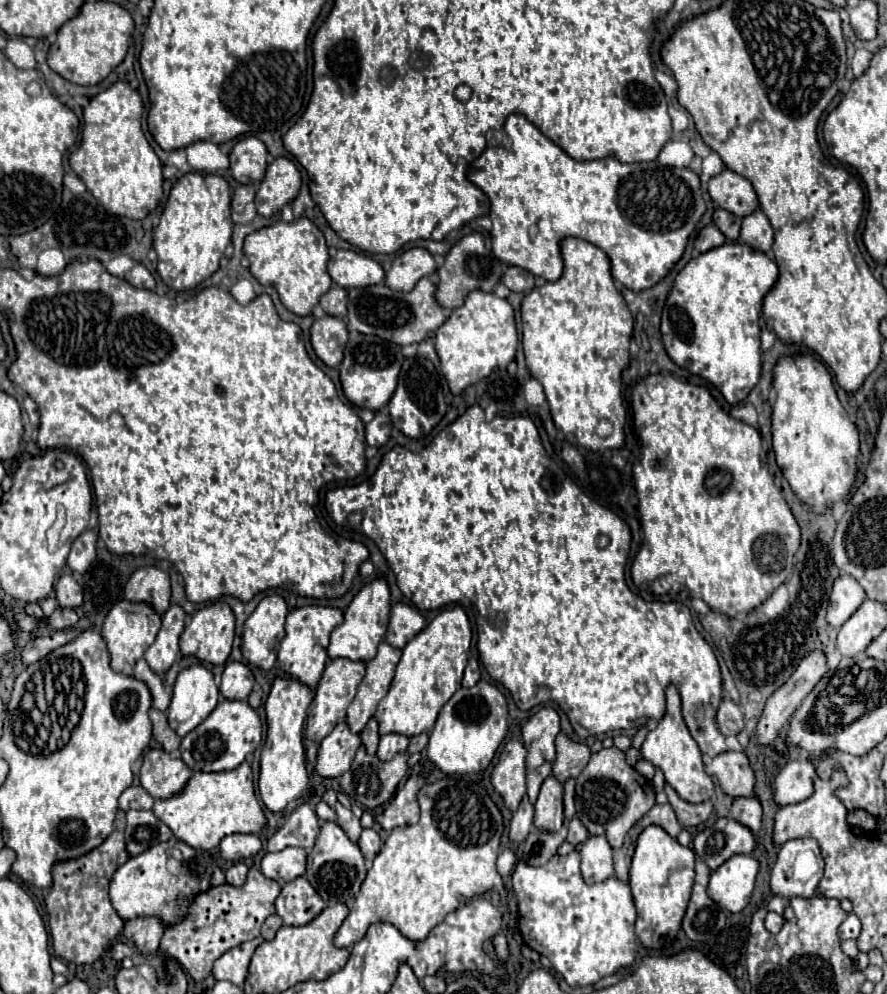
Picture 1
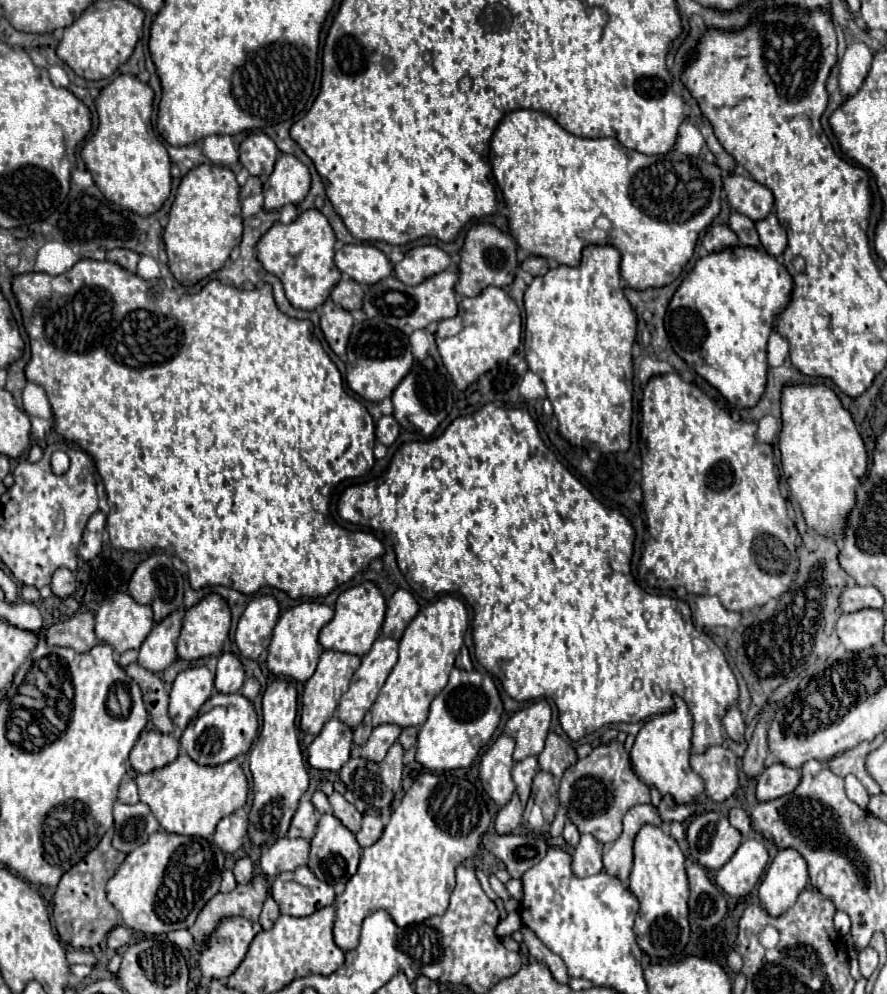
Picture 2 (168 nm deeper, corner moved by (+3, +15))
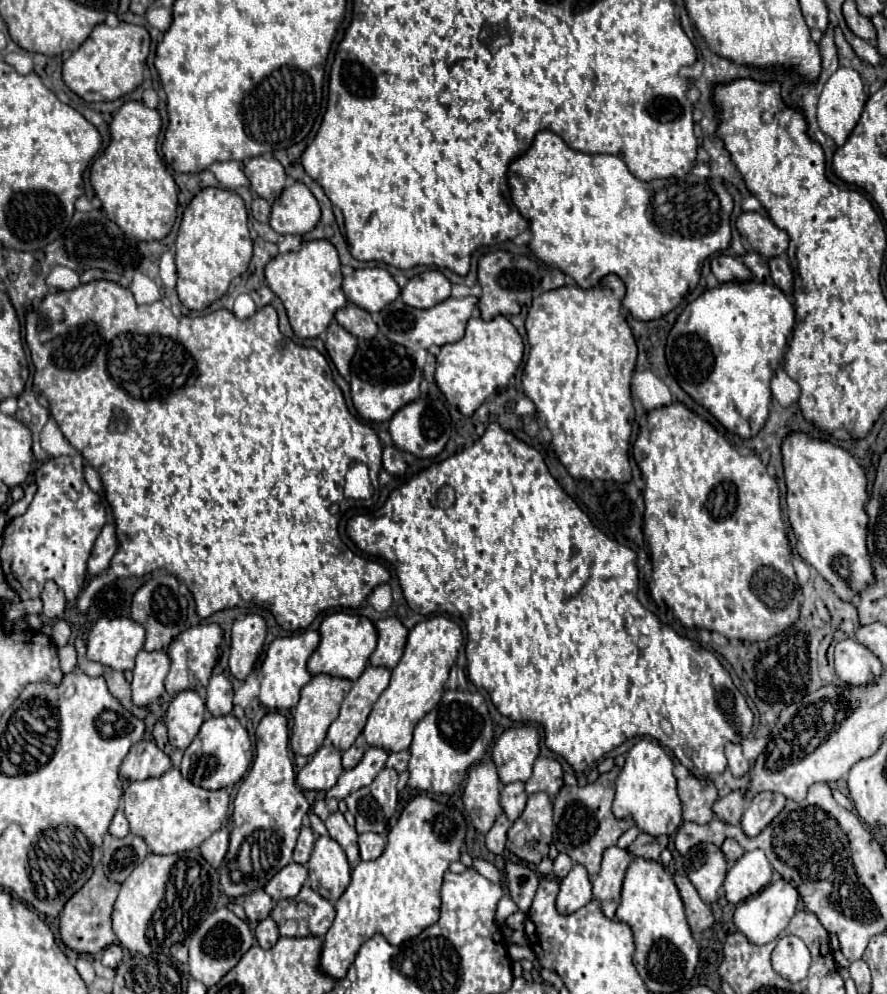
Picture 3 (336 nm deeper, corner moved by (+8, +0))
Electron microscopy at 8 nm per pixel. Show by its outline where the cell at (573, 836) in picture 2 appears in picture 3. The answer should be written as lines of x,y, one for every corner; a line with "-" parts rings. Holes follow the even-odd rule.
561,853
561,855
555,859
555,863
553,863
553,875
555,875
557,879
563,879
563,877
569,873
571,867
573,867
571,859
567,859
567,855

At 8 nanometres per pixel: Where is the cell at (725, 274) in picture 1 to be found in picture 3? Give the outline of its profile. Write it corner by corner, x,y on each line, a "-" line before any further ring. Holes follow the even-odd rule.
757,281
727,283
727,285
721,285
717,289
707,289
699,299
695,299
693,303
689,303
685,307
685,311
679,315
677,323
673,325
673,329
667,337
667,363
669,363
669,369
671,369
673,377
681,385
681,389
687,395
691,395
693,401
703,405
725,429
729,429
735,435
741,435
743,439
749,439
749,437
755,437
769,419
769,405
771,405
771,387
769,385
771,385
771,379
777,373
779,365
783,363
783,357
785,357
785,351
787,351
787,337
793,331
793,325
795,325
795,307
793,307
793,303
785,297
783,291
779,291
777,287
773,287
769,283
757,283

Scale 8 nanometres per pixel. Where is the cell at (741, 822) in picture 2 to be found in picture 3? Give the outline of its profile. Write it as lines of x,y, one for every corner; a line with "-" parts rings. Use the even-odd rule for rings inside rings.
727,837
725,841
723,841
723,845
721,845
721,851
723,851
723,855
725,855
725,859
729,861
729,863
735,863
741,855
743,855
743,849
741,849
741,845
733,839
733,837

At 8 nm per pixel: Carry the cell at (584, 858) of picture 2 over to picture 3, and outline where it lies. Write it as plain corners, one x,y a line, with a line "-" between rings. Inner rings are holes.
575,865
565,879
561,879
561,889
557,893
557,911
563,915
575,913
591,901
591,879
583,867

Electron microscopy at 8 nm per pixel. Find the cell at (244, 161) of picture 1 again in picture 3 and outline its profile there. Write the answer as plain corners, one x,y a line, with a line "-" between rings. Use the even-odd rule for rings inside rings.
253,157
245,163
245,175
251,181
251,189
269,203
277,201
287,185
287,173
277,159

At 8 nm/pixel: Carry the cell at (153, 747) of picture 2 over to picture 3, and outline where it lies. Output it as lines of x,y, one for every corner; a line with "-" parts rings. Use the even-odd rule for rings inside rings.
139,741
123,759
119,773
129,781
143,781
159,777
167,769
171,769
171,759
155,745
155,741

